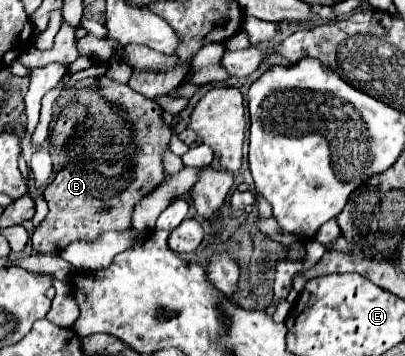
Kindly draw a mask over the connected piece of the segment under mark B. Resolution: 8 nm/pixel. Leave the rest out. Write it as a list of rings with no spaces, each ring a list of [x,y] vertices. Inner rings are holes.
[[[106,74],[98,76],[94,86],[98,94],[110,104],[110,108],[120,112],[120,116],[124,116],[124,120],[130,124],[134,134],[134,150],[128,156],[114,158],[114,162],[86,156],[84,160],[66,162],[58,170],[56,178],[42,192],[48,204],[48,214],[32,234],[32,248],[38,254],[58,254],[74,240],[96,238],[108,230],[128,230],[134,206],[166,178],[160,156],[168,148],[170,126],[162,124],[162,110],[158,104],[144,98],[142,94],[138,96],[138,92],[134,92],[130,86],[116,82]],[[102,206],[110,206],[110,210],[106,214],[98,214],[96,210]]]

